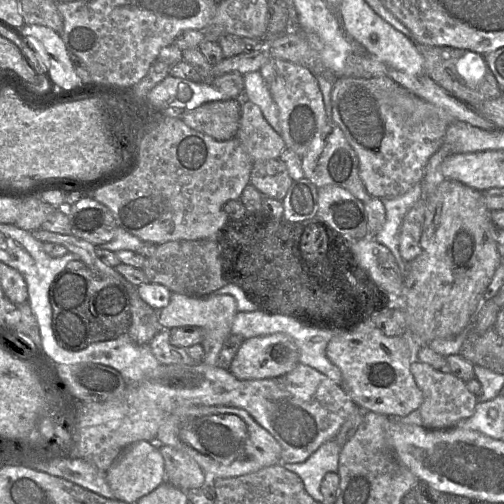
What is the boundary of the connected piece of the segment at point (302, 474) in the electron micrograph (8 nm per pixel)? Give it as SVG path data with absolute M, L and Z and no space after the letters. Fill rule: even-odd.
M336 441L323 443L307 460L301 463L283 463L284 467L295 473L303 482L307 493L316 501L323 500L320 484L325 475L337 472L342 447Z

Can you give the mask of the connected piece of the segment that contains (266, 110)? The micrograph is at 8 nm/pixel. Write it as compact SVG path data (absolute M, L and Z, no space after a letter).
M250 72L244 75L245 91L242 100L250 100L259 106L268 123L280 134L277 105L260 72Z

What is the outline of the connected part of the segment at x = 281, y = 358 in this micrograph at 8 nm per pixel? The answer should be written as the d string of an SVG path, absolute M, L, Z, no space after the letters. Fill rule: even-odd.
M275 333L244 339L229 370L240 381L248 381L285 375L298 363L299 351L292 339Z

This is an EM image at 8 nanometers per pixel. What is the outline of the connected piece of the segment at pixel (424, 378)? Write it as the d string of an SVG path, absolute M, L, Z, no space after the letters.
M414 359L411 363L410 370L416 385L423 394L423 402L418 408L423 427L427 429L448 429L474 414L475 407L479 403L478 398L467 389L464 381L451 373L439 372L417 359Z

